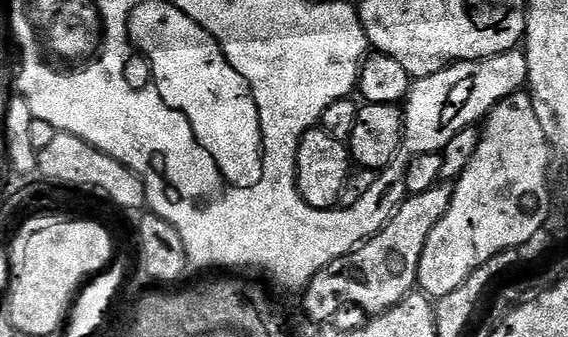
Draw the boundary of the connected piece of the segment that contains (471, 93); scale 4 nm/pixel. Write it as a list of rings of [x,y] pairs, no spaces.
[[[520,48],[512,49],[509,53],[503,53],[499,57],[486,57],[484,61],[458,61],[455,65],[448,65],[443,71],[439,71],[430,77],[422,77],[416,82],[415,97],[417,101],[410,100],[407,105],[405,118],[404,152],[410,158],[417,158],[425,153],[438,153],[445,150],[451,139],[458,135],[464,128],[476,126],[500,101],[505,101],[514,93],[520,93],[526,88],[529,80],[527,71],[527,59]]]

